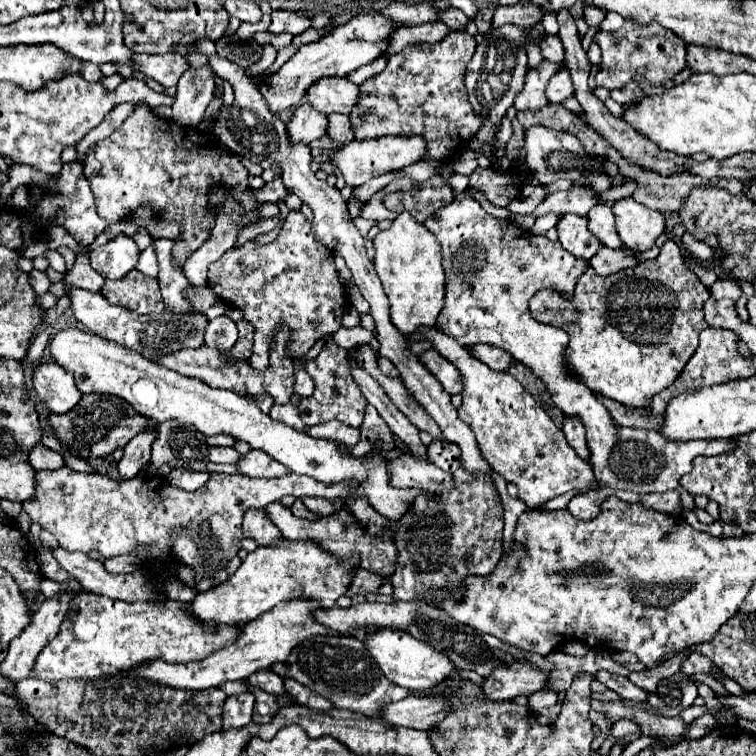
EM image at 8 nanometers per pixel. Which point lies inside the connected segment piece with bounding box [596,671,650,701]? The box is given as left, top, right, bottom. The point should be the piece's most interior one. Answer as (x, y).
(621, 685)

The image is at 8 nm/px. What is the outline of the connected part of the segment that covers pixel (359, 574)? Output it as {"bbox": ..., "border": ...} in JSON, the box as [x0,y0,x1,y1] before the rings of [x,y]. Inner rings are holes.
{"bbox":[348,569,386,597],"border":[[[356,569],[356,577],[352,579],[352,589],[348,589],[348,597],[354,597],[354,595],[366,595],[366,593],[378,593],[382,581],[386,577],[378,575],[378,573],[370,573],[370,571],[364,571],[364,569]]]}

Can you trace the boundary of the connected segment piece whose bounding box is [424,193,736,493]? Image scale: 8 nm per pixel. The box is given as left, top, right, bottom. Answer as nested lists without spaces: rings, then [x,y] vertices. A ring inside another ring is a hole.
[[[460,193],[454,197],[452,205],[440,207],[428,221],[424,221],[424,227],[436,235],[436,239],[442,245],[444,251],[444,273],[446,273],[446,305],[438,317],[438,329],[458,341],[464,347],[486,343],[500,349],[506,349],[516,361],[524,363],[548,389],[554,405],[566,415],[566,417],[578,417],[586,427],[586,441],[590,449],[590,461],[594,465],[596,481],[604,487],[612,489],[628,489],[634,493],[664,493],[678,487],[678,481],[682,475],[692,471],[692,461],[698,455],[722,455],[730,453],[736,447],[736,439],[692,439],[692,441],[674,441],[664,437],[658,431],[644,431],[634,427],[620,427],[610,411],[596,399],[594,391],[590,391],[578,377],[572,377],[572,371],[568,369],[564,361],[564,351],[568,347],[568,333],[564,329],[556,329],[552,325],[540,325],[536,319],[528,313],[528,301],[530,297],[540,289],[554,289],[558,292],[573,294],[576,279],[584,273],[588,267],[586,261],[580,261],[572,257],[558,241],[550,241],[544,235],[534,235],[532,231],[516,227],[510,219],[496,219],[488,215],[478,201],[468,197],[466,193]]]

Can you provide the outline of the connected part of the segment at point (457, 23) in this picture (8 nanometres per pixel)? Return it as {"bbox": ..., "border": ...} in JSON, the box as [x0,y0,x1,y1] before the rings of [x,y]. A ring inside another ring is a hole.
{"bbox":[440,9,468,31],"border":[[[446,9],[440,13],[442,21],[452,29],[452,31],[464,31],[468,25],[468,17],[460,9]]]}

